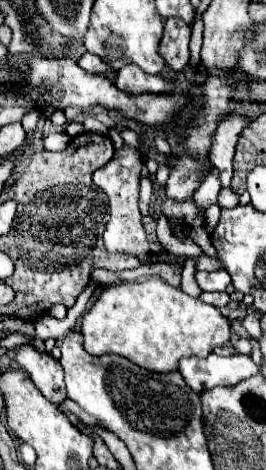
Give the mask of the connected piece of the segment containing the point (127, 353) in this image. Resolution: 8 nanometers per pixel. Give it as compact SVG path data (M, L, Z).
M148 279L142 283L120 283L104 289L90 311L82 317L82 335L84 349L90 355L114 353L144 369L168 373L178 369L178 361L182 357L208 357L214 347L224 347L230 339L230 321L216 307L186 295L182 289L176 289L162 279Z

